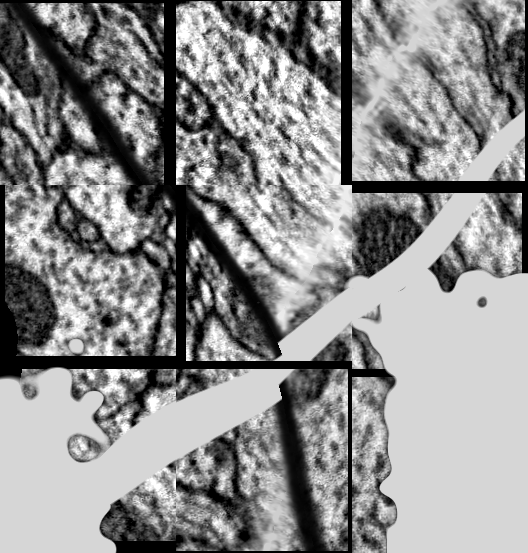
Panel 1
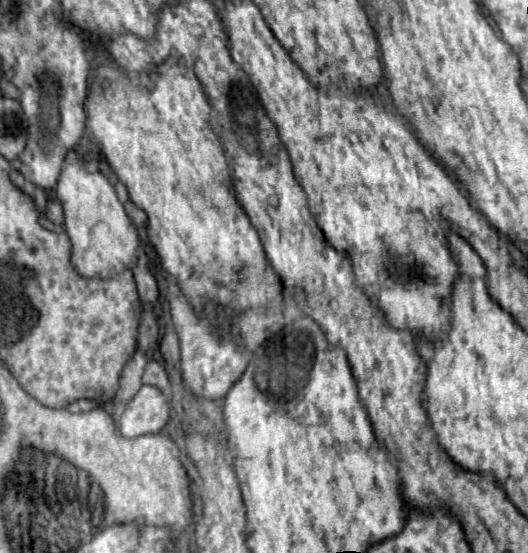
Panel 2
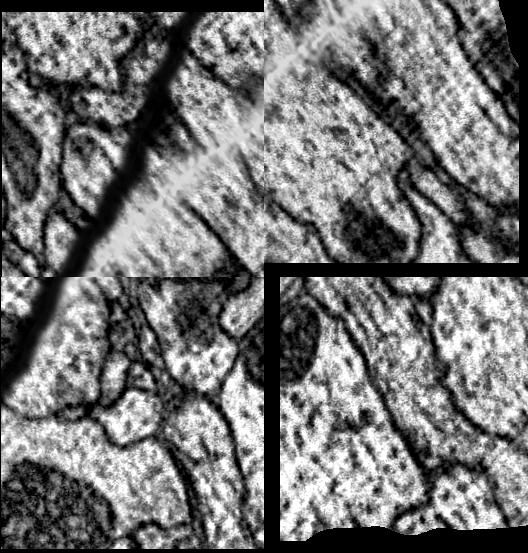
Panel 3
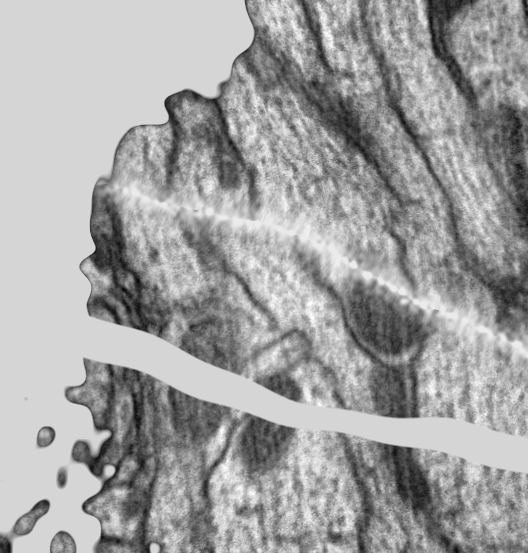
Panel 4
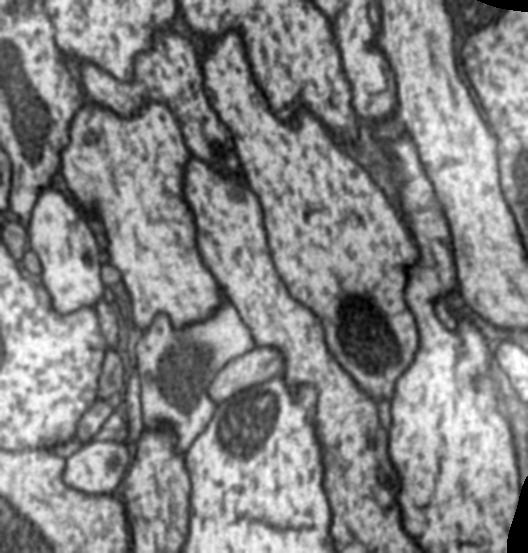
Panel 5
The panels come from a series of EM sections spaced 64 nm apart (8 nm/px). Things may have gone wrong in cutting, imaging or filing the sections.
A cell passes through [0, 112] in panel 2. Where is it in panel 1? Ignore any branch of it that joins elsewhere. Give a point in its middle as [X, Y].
[17, 155]

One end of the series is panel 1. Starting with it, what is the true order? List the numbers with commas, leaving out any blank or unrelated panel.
1, 4, 5, 3, 2

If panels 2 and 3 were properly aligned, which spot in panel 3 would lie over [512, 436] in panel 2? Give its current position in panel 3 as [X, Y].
[526, 391]

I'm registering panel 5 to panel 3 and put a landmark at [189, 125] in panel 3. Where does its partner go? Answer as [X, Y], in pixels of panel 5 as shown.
[247, 169]

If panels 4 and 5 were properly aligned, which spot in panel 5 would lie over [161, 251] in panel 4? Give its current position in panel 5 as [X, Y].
[149, 249]

